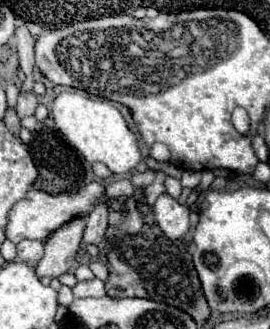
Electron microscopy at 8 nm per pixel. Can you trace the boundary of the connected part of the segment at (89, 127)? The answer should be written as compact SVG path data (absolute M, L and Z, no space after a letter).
M61 92L53 102L53 118L57 132L89 162L103 162L115 174L125 174L141 162L137 136L131 132L123 114L113 106L113 102L93 100L79 92Z

